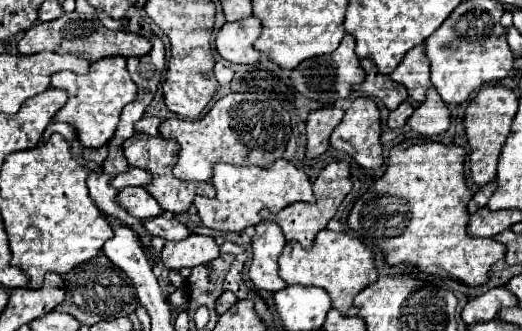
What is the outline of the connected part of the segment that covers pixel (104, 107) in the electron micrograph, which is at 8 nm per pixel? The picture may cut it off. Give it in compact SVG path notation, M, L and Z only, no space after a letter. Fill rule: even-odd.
M103 57L95 63L91 63L89 73L85 75L75 75L71 71L59 71L51 77L51 87L61 87L67 89L69 99L61 111L55 113L55 121L65 121L77 127L77 135L81 145L85 147L103 147L109 143L113 137L117 125L119 125L119 115L123 107L137 97L135 83L131 81L125 65L125 57Z

